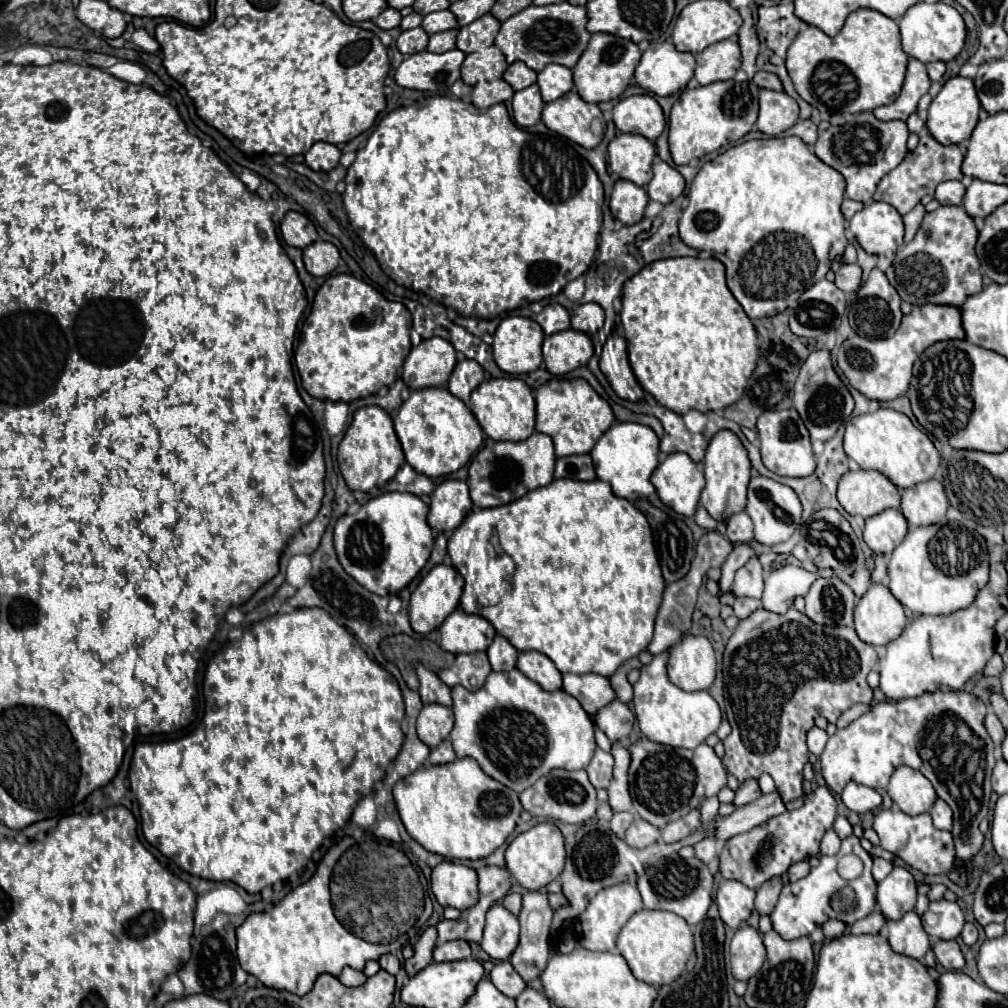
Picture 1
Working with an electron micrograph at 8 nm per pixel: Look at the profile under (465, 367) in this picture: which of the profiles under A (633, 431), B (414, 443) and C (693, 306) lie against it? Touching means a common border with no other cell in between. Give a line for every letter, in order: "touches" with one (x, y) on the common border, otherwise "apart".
A: apart
B: touches (455, 396)
C: apart

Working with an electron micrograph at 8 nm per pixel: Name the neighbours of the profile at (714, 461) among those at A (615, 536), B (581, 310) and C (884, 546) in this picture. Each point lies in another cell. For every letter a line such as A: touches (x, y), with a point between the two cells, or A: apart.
A: apart
B: apart
C: apart

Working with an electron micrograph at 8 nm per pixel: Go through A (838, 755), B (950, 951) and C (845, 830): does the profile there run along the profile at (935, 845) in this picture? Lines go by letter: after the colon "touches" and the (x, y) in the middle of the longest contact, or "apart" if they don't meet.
A: touches (954, 845)
B: apart
C: apart

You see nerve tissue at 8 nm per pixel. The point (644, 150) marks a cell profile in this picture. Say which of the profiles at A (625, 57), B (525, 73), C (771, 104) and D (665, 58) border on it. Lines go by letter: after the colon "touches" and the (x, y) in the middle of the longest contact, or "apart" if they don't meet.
A: apart
B: apart
C: apart
D: apart

